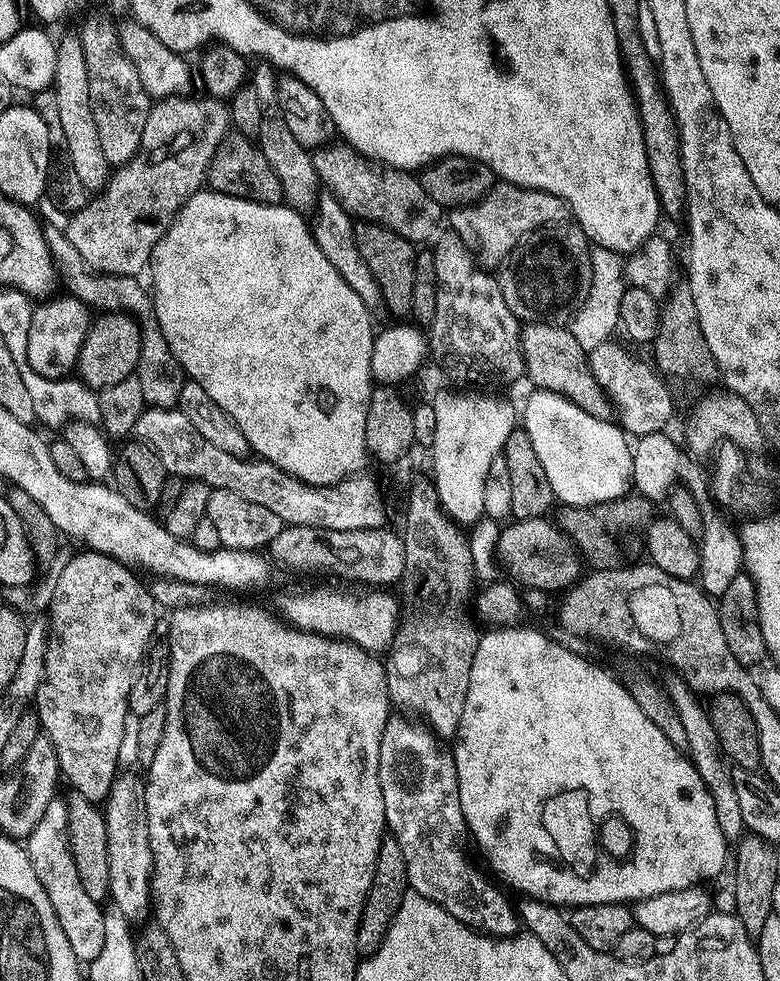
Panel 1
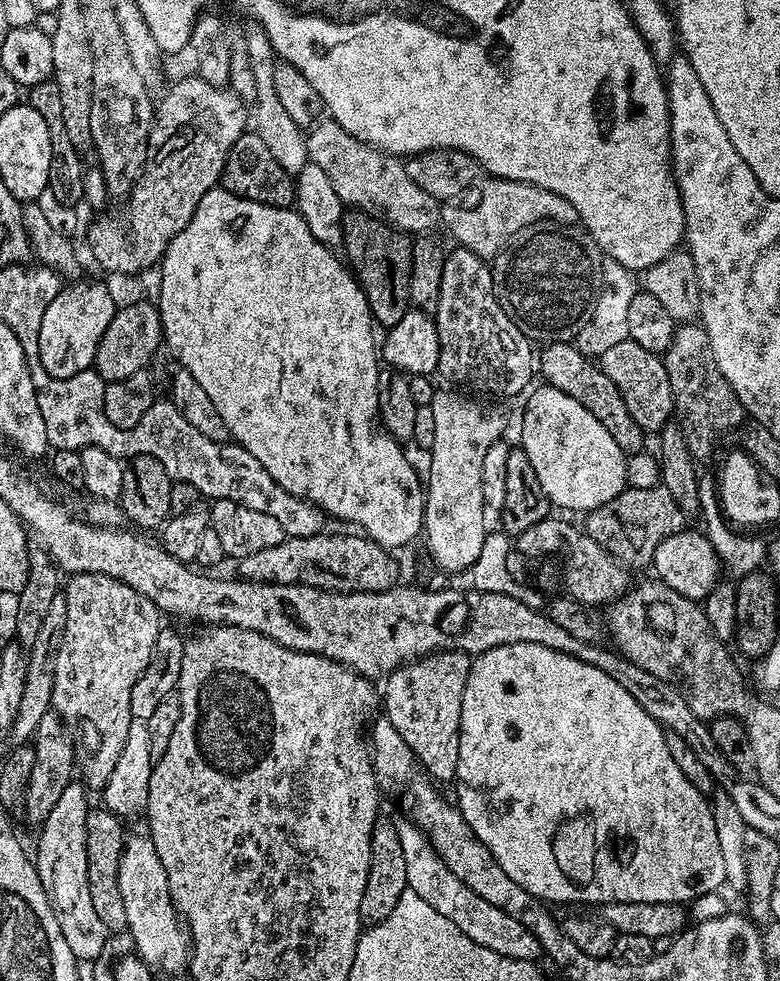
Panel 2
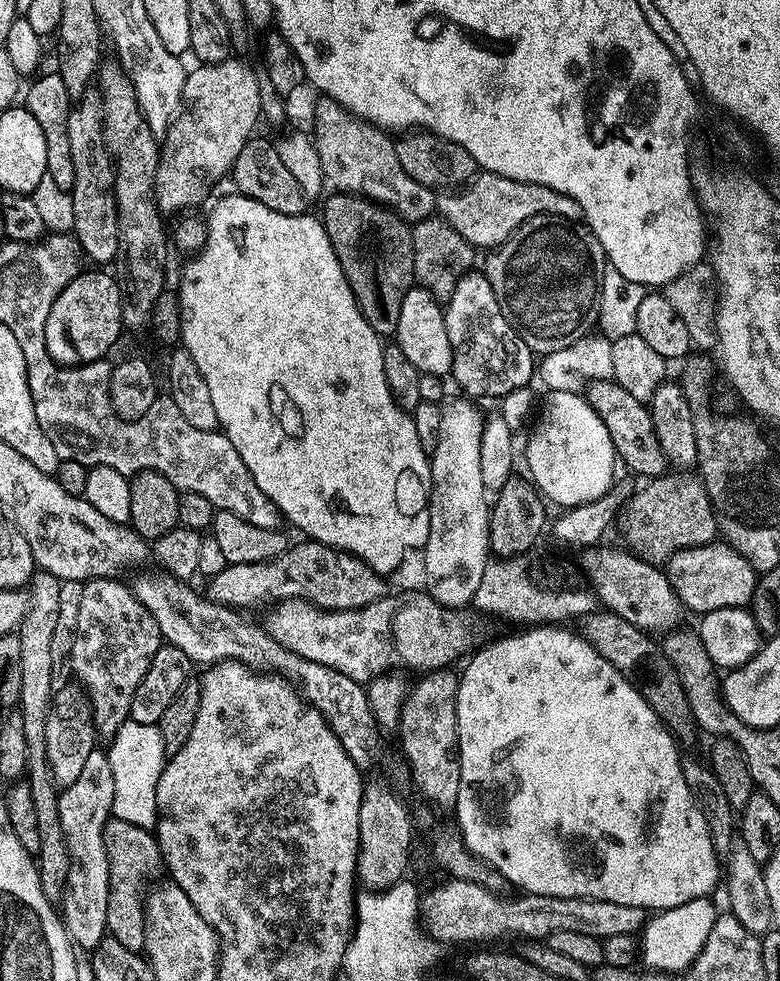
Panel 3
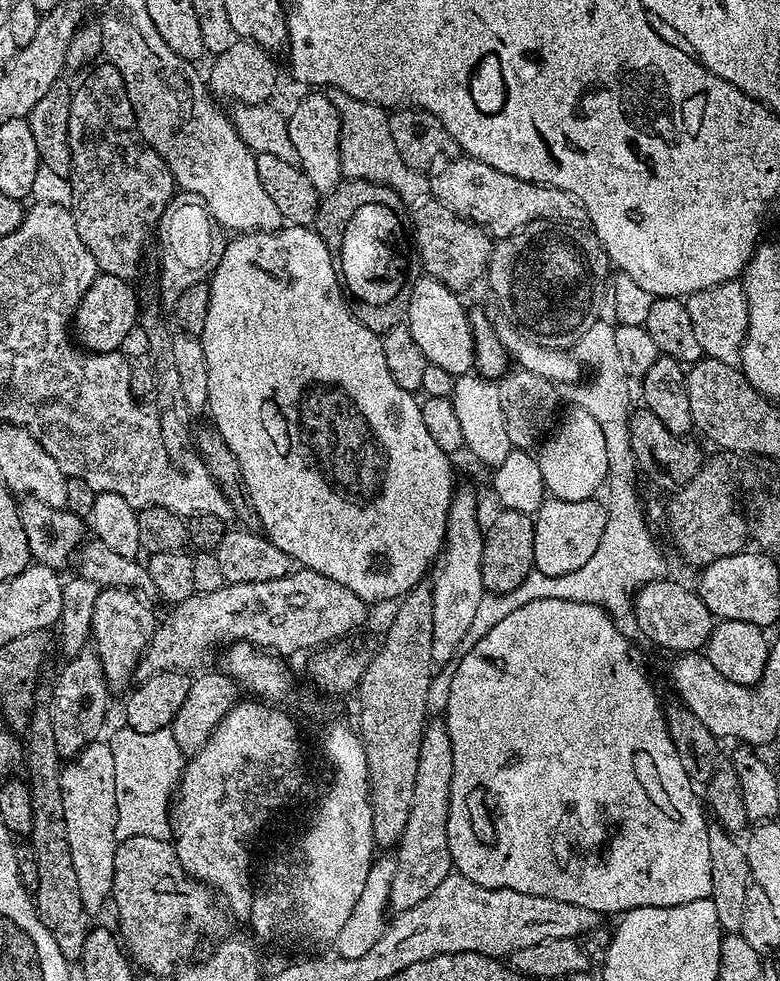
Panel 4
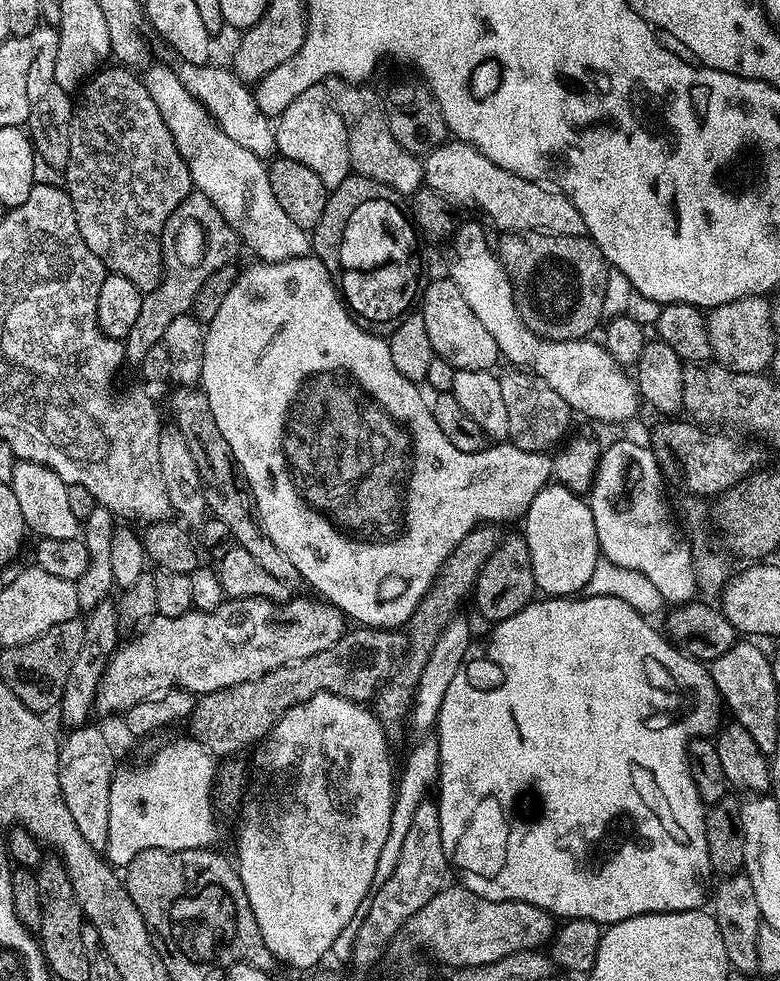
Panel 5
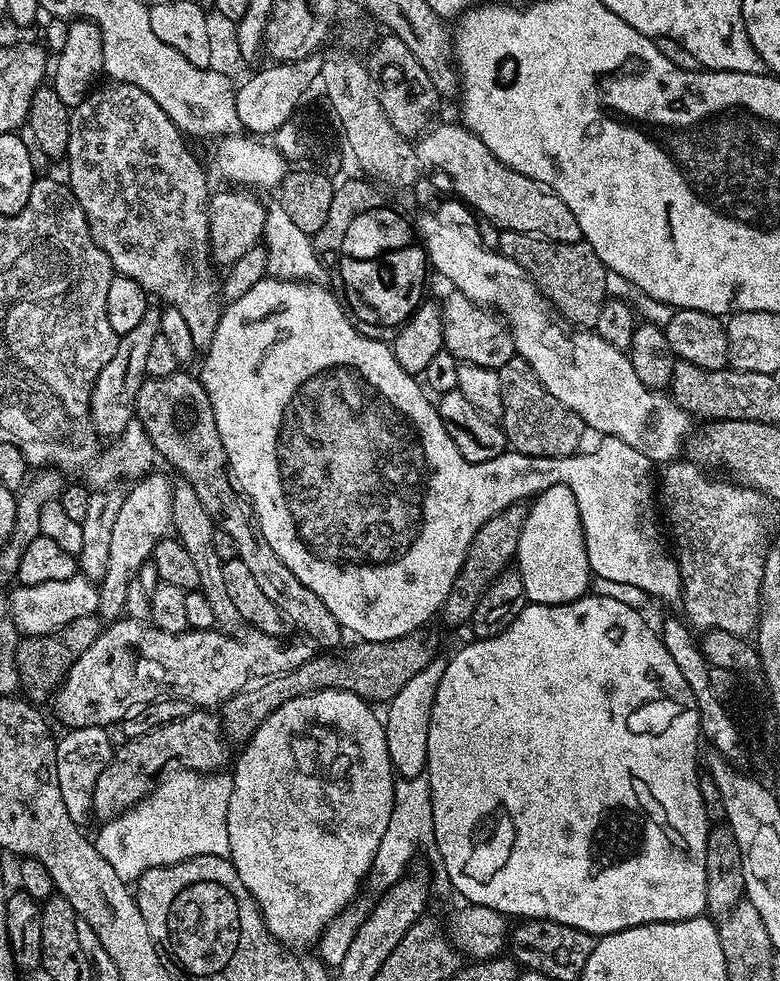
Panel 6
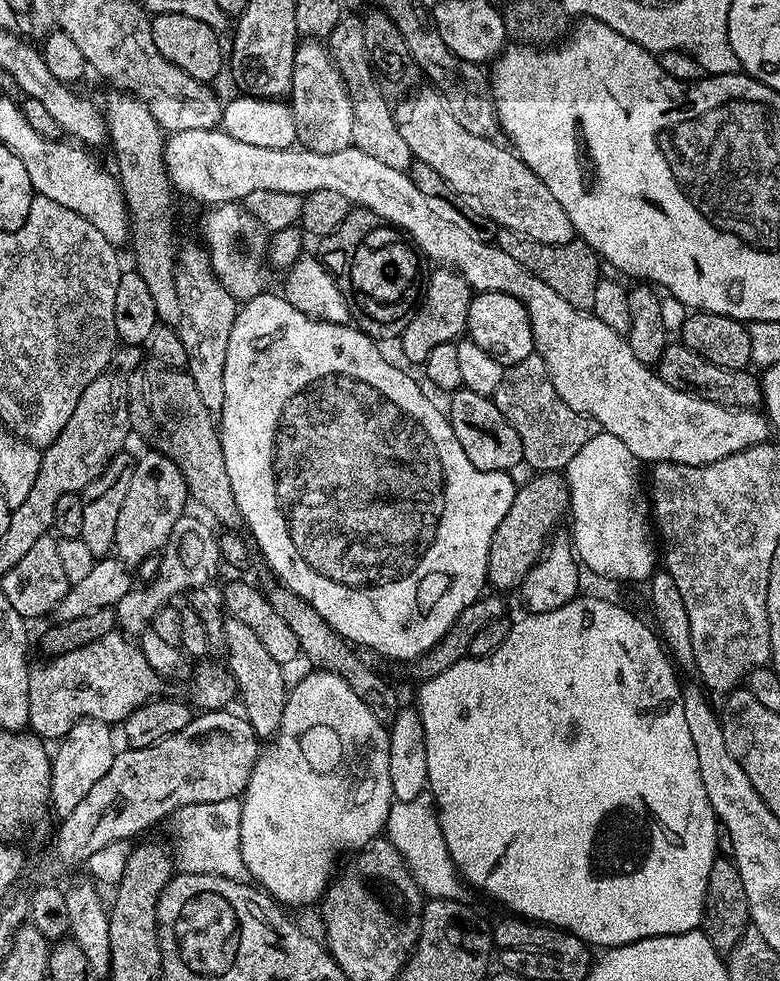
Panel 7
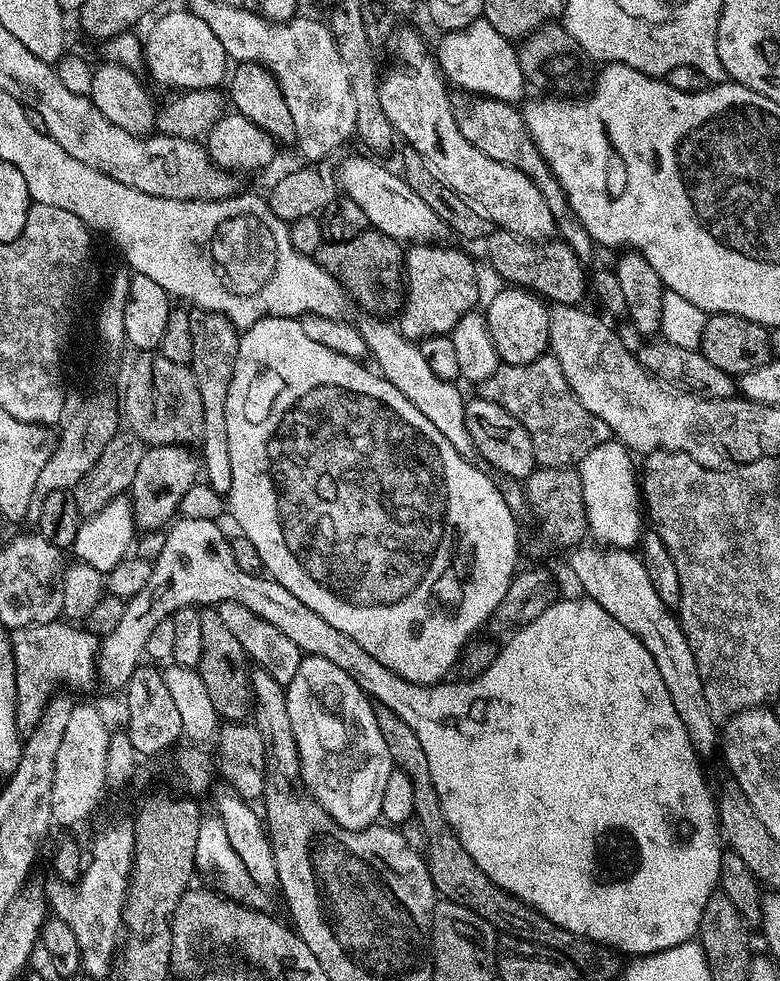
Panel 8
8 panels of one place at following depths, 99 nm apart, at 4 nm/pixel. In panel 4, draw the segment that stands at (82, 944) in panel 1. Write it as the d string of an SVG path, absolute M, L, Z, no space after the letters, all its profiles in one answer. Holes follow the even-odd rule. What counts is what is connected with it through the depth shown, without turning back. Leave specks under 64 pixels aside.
M103 739L93 740L81 752L71 757L60 769L62 786L62 810L66 814L66 838L70 838L70 858L74 858L74 874L78 874L78 890L82 894L82 906L88 914L94 914L109 903L114 882L114 854L116 836L116 806L114 782L114 754Z

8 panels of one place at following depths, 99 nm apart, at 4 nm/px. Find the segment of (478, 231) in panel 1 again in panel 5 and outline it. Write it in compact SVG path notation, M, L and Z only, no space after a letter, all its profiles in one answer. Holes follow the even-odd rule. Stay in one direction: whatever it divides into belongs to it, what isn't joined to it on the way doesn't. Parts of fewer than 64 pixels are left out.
M445 142L440 147L427 153L422 160L424 166L424 184L437 192L453 205L461 204L464 208L473 208L481 212L501 233L509 232L553 232L555 236L585 235L582 214L572 205L572 199L559 190L553 190L543 183L527 180L518 174L510 174L510 170L502 170L502 166L494 166L486 154L482 154L471 144L463 142Z

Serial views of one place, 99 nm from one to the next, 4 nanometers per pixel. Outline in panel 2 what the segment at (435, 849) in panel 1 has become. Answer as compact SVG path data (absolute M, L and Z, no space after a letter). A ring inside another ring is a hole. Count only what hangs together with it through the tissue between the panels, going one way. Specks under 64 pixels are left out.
M407 818L397 819L395 826L398 830L398 842L402 842L402 855L406 858L408 891L418 894L418 898L422 898L422 902L427 902L434 910L438 910L438 914L450 918L450 922L454 922L454 926L458 926L462 934L474 938L474 942L506 958L533 962L541 959L542 951L538 938L534 938L534 934L526 930L521 920L510 918L510 914L506 914L506 910L498 910L498 906L490 906L486 898L474 894L470 886L463 884L458 874L449 870L446 862L436 853L423 828L419 828Z

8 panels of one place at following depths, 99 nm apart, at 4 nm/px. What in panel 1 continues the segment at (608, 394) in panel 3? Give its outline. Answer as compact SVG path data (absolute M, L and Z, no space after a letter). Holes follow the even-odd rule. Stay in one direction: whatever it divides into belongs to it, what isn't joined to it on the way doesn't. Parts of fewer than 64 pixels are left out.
M536 318L533 324L525 323L520 330L520 349L524 355L524 370L527 379L532 379L532 388L553 392L559 396L564 396L574 402L586 414L590 414L599 420L612 420L614 409L609 402L608 396L598 386L598 378L588 365L588 352L579 346L577 339L569 332L567 327L559 328L559 323L545 322ZM541 320L541 321L540 321ZM548 323L548 324L543 324Z

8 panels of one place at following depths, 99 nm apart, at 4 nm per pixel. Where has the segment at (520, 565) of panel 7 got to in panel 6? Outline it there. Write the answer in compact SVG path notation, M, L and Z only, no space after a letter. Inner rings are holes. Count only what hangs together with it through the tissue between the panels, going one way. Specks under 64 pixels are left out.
M523 503L511 504L509 508L494 514L494 518L490 518L481 526L472 540L472 545L468 547L464 569L457 574L452 592L438 613L439 619L444 619L448 624L467 625L471 621L482 594L495 582L497 576L517 559L519 536L522 534L523 522L527 514L528 508Z

